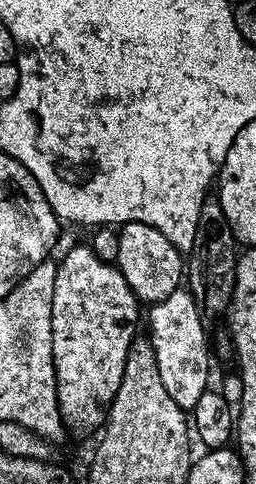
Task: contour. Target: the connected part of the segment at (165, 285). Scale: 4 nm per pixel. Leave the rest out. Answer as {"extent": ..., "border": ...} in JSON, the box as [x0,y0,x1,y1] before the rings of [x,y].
{"extent":[115,221,184,305],"border":[[[139,221],[121,224],[115,264],[124,275],[139,302],[151,305],[166,299],[172,291],[181,286],[184,277],[184,257],[174,244],[164,238],[158,228]]]}

